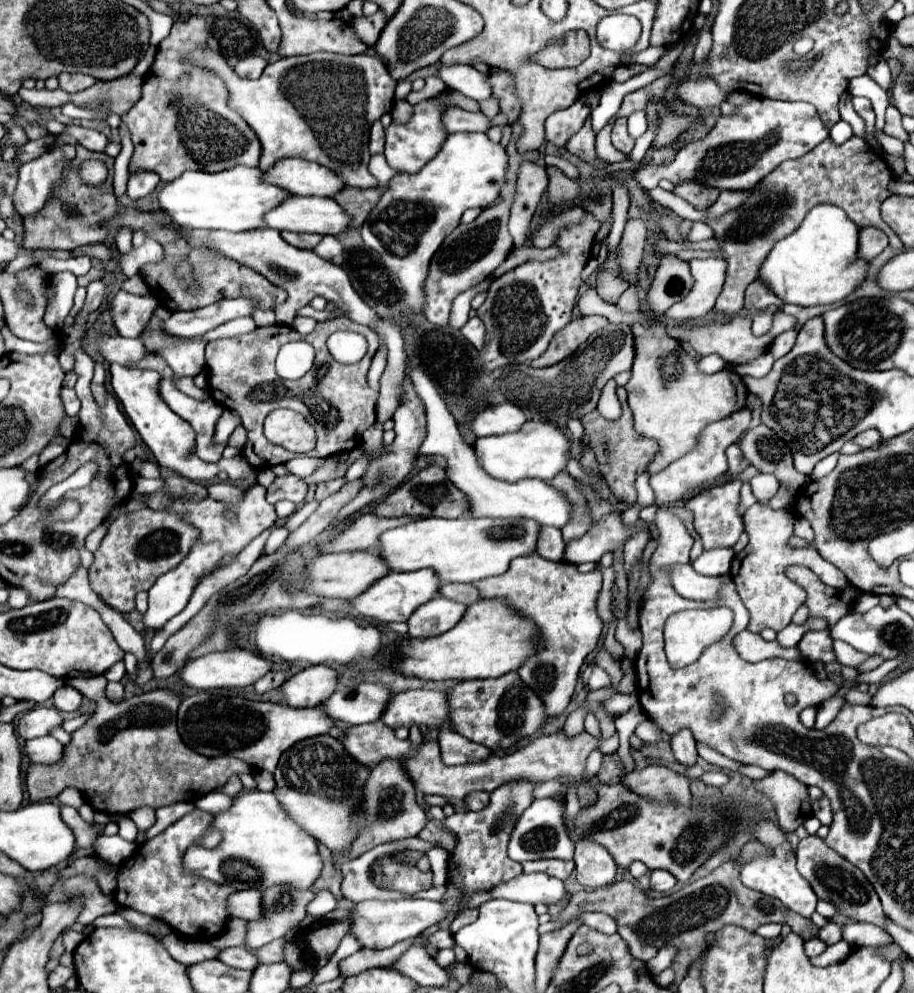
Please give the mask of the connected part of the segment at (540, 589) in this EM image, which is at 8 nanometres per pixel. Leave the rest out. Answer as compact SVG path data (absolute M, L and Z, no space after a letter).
M532 553L512 561L504 575L486 577L474 585L480 589L480 599L504 597L520 613L534 619L544 639L544 647L518 669L518 675L530 689L538 693L548 717L562 715L572 699L578 671L586 655L596 647L602 633L602 621L596 615L596 597L602 589L600 569L592 573L580 573L572 563L556 563Z

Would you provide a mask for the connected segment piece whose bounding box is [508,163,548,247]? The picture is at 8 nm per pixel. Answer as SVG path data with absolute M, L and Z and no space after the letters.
M526 163L524 167L520 167L516 201L512 205L512 215L508 225L514 239L514 247L522 247L528 243L530 221L546 187L548 187L548 173L544 167L536 167L534 163Z

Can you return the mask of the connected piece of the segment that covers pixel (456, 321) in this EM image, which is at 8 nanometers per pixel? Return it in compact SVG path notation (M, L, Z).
M486 279L484 283L478 283L474 287L470 287L468 291L464 291L462 295L456 297L454 301L454 307L452 307L452 321L450 321L450 327L456 327L460 329L466 321L468 321L468 311L470 311L470 301L474 299L476 293L482 293L482 291L488 291L490 285L492 285L494 279Z

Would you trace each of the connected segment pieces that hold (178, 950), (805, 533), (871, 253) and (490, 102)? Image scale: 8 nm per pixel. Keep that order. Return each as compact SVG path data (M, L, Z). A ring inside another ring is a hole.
M170 933L166 937L158 937L162 941L162 945L168 949L168 953L184 963L184 965L196 965L208 959L218 959L220 949L212 947L206 941L190 941L188 937L180 935L180 933Z
M796 515L796 523L794 523L794 535L804 537L804 539L808 539L810 543L814 541L814 533L812 533L810 523L808 523L804 517L798 517L798 515Z
M864 227L860 229L860 257L862 259L874 259L878 253L882 253L888 247L888 237L884 231L876 227Z
M490 95L488 99L480 101L478 105L480 105L480 111L482 111L486 117L496 117L496 115L500 113L500 101L498 101L496 95Z

